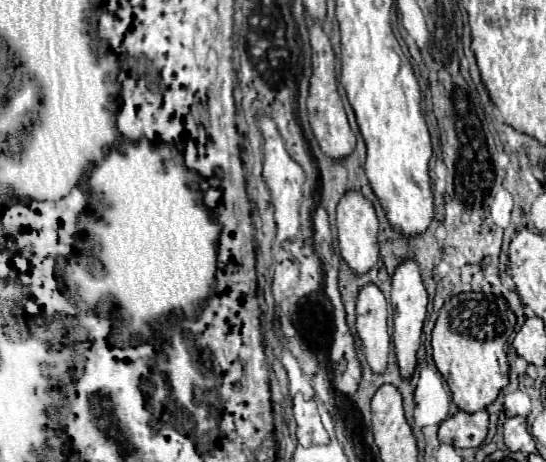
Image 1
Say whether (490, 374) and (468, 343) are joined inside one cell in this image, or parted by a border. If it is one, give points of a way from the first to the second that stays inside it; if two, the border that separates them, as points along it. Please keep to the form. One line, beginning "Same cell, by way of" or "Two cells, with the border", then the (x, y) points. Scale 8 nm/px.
Same cell, by way of (479, 359)

